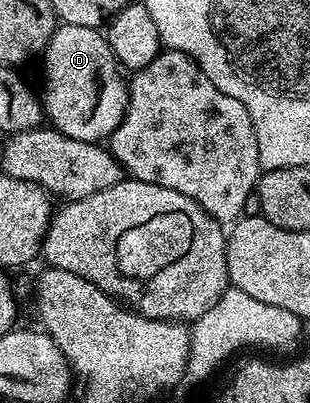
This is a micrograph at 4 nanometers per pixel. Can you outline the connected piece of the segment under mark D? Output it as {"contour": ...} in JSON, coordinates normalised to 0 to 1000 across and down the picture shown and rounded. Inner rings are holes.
{"contour":[[[190,62],[148,112],[145,144],[142,283],[158,310],[232,347],[326,355],[352,345],[406,285],[413,203],[394,196],[345,87],[300,65]]]}

